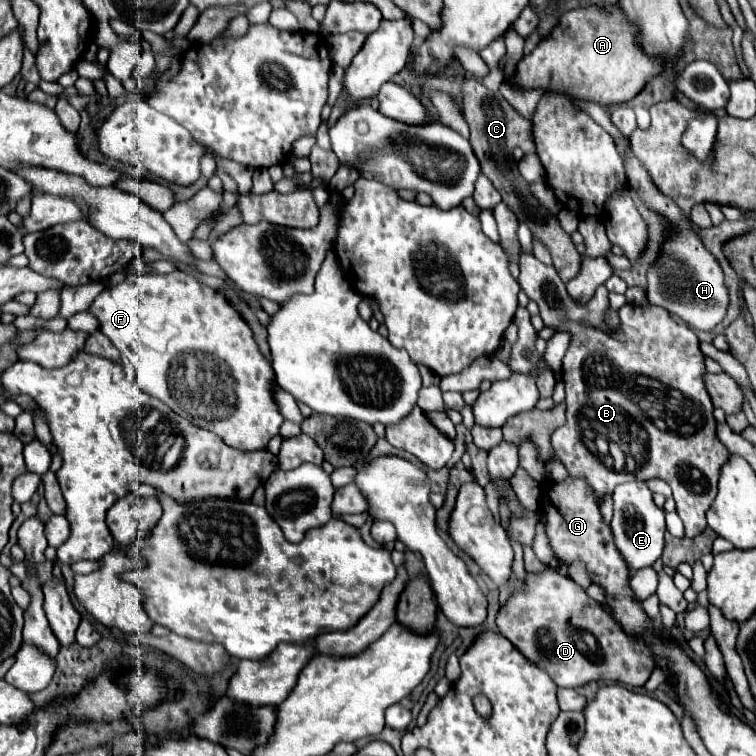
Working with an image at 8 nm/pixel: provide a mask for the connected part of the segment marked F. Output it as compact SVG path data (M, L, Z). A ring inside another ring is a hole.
M179 270L165 276L127 276L121 284L105 288L89 310L97 316L99 330L113 342L121 356L133 364L137 384L179 416L221 436L225 444L241 452L265 450L269 440L279 434L285 418L275 400L279 384L275 382L273 368L259 352L247 322L231 308L219 290L199 284L193 276Z

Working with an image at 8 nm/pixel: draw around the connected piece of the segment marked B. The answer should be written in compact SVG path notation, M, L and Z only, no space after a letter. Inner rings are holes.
M521 248L519 268L519 286L529 300L537 302L545 326L567 330L573 336L563 358L567 422L551 436L555 454L569 476L583 476L599 504L603 504L605 496L613 494L617 484L661 478L673 490L685 534L689 538L701 534L707 528L705 512L717 496L719 474L729 460L729 452L715 434L713 404L703 384L703 352L699 350L699 340L693 330L671 318L663 308L625 304L619 310L621 328L609 332L603 320L609 308L605 286L599 286L595 296L579 308L569 298L553 266L539 262ZM603 356L609 360L611 368L615 368L615 380L611 380L607 388L603 388L603 372L599 374L599 370L603 370ZM637 374L649 376L651 380L647 380L645 390L635 384L629 394L625 394L621 386L625 382L633 384Z

